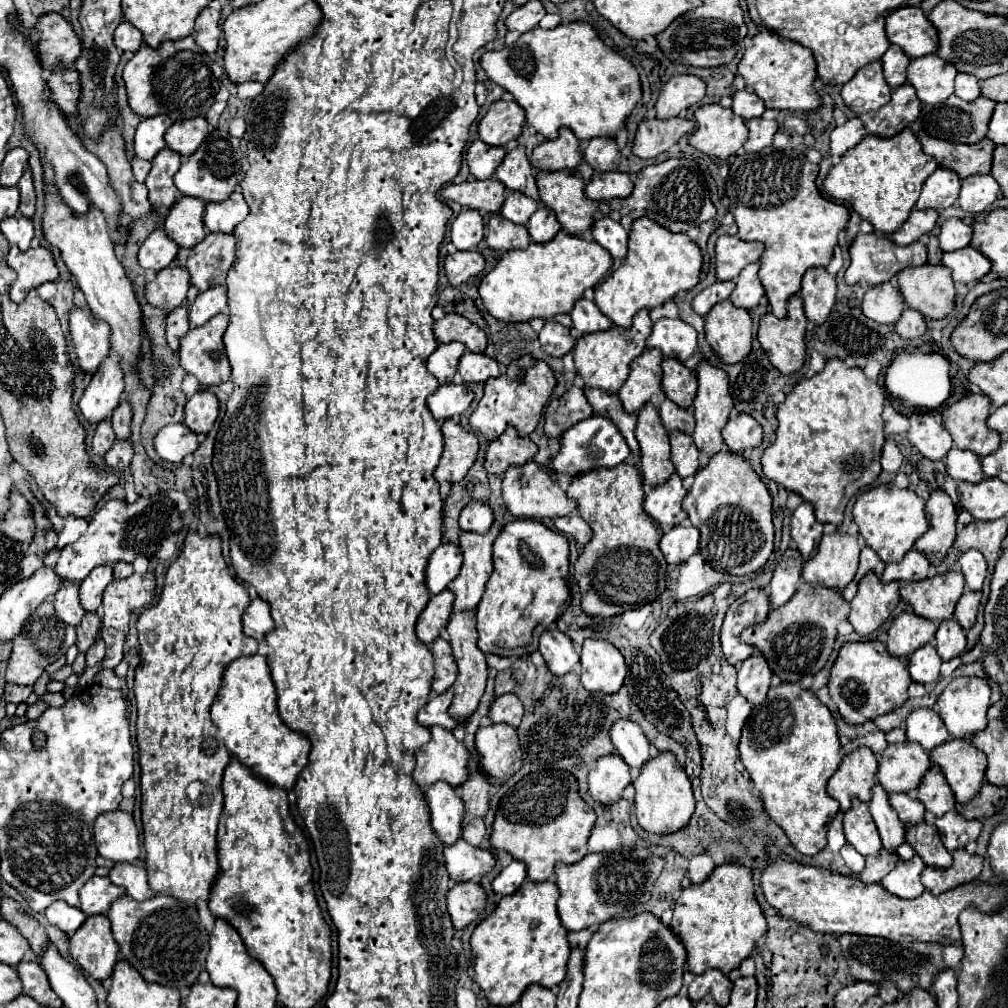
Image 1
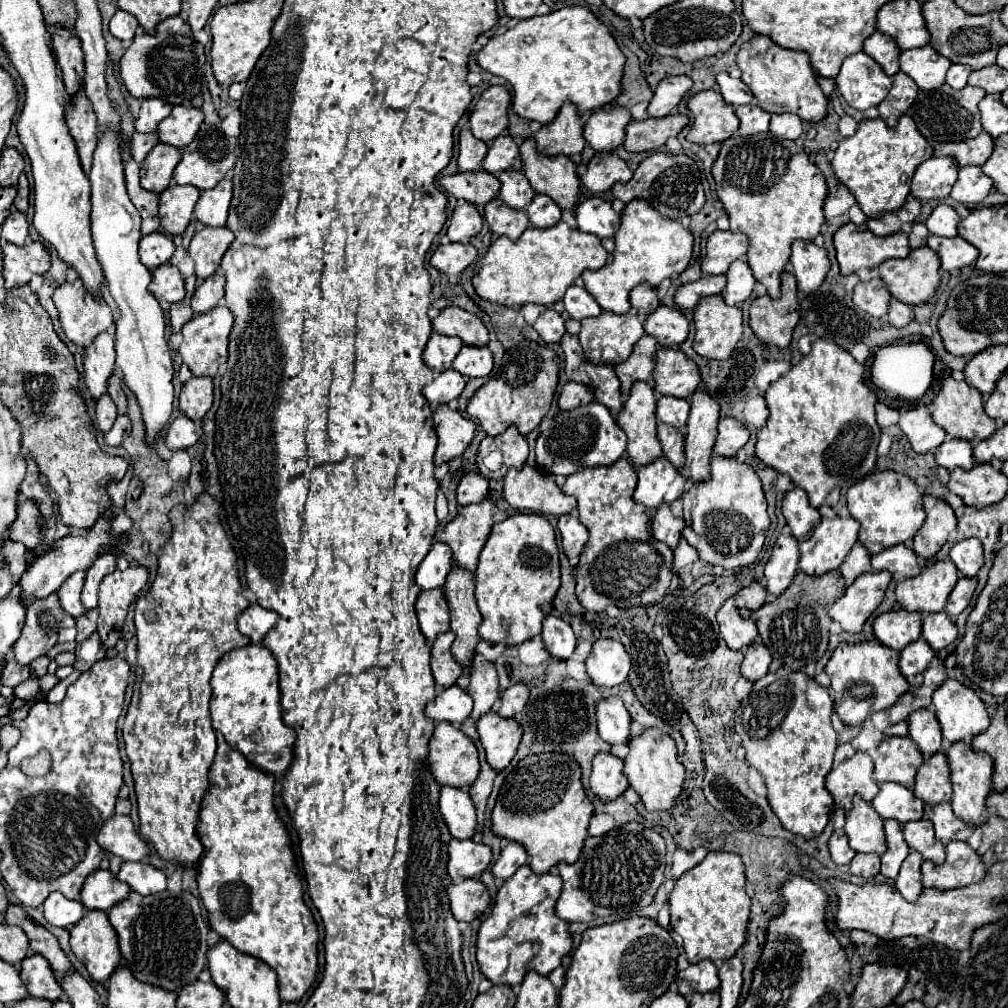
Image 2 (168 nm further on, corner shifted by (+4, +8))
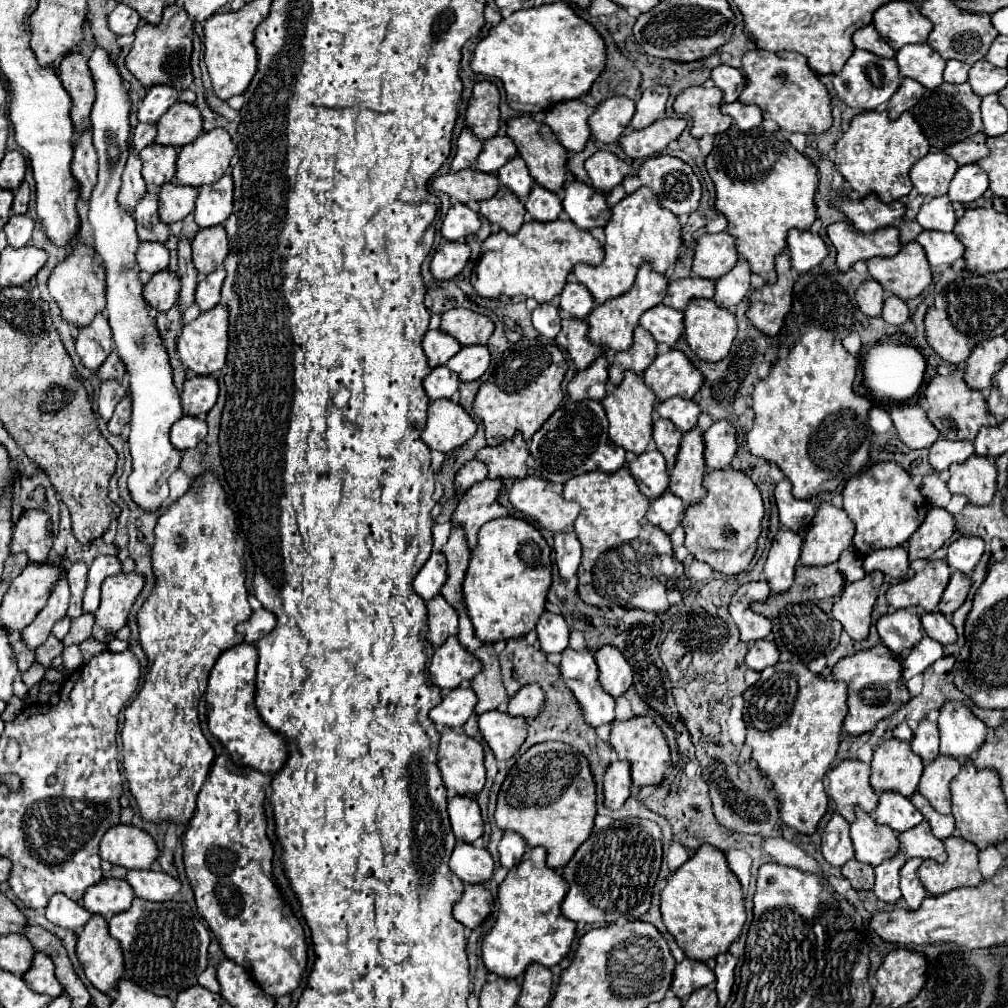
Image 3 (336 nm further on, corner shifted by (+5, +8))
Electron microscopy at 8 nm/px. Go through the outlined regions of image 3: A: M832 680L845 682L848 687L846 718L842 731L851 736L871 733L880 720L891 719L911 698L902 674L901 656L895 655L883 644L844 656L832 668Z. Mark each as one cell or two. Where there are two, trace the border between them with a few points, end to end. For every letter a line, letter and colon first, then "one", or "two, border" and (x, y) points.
A: one

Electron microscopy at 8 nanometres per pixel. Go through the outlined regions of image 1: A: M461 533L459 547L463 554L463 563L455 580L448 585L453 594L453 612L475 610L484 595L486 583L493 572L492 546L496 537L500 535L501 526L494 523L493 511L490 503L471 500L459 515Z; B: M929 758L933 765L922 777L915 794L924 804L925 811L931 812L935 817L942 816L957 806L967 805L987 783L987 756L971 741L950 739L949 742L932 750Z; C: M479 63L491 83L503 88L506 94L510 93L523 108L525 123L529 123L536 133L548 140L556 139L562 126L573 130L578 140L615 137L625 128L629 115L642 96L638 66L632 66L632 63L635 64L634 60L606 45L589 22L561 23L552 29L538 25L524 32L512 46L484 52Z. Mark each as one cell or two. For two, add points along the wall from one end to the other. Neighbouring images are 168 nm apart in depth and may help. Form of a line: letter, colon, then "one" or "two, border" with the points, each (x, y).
A: two, border (493, 522), (484, 532), (461, 531)
B: two, border (933, 765), (936, 764), (942, 771), (958, 805)
C: one

